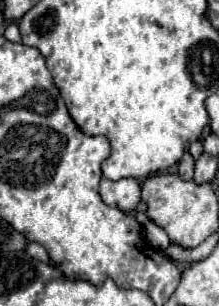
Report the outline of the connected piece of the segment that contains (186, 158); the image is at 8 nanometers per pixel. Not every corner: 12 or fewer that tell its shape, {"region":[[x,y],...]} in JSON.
{"region":[[189,152],[181,156],[177,166],[183,180],[193,178],[195,160]]}

